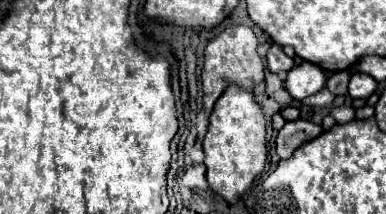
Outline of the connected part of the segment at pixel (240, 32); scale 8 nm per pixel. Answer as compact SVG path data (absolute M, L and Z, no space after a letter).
M230 25L222 33L218 33L214 39L208 41L204 51L204 69L202 69L202 91L204 91L204 109L206 113L212 111L216 99L222 95L222 91L236 83L244 89L252 89L254 83L264 79L264 65L260 55L256 53L258 39L250 27L242 25Z

